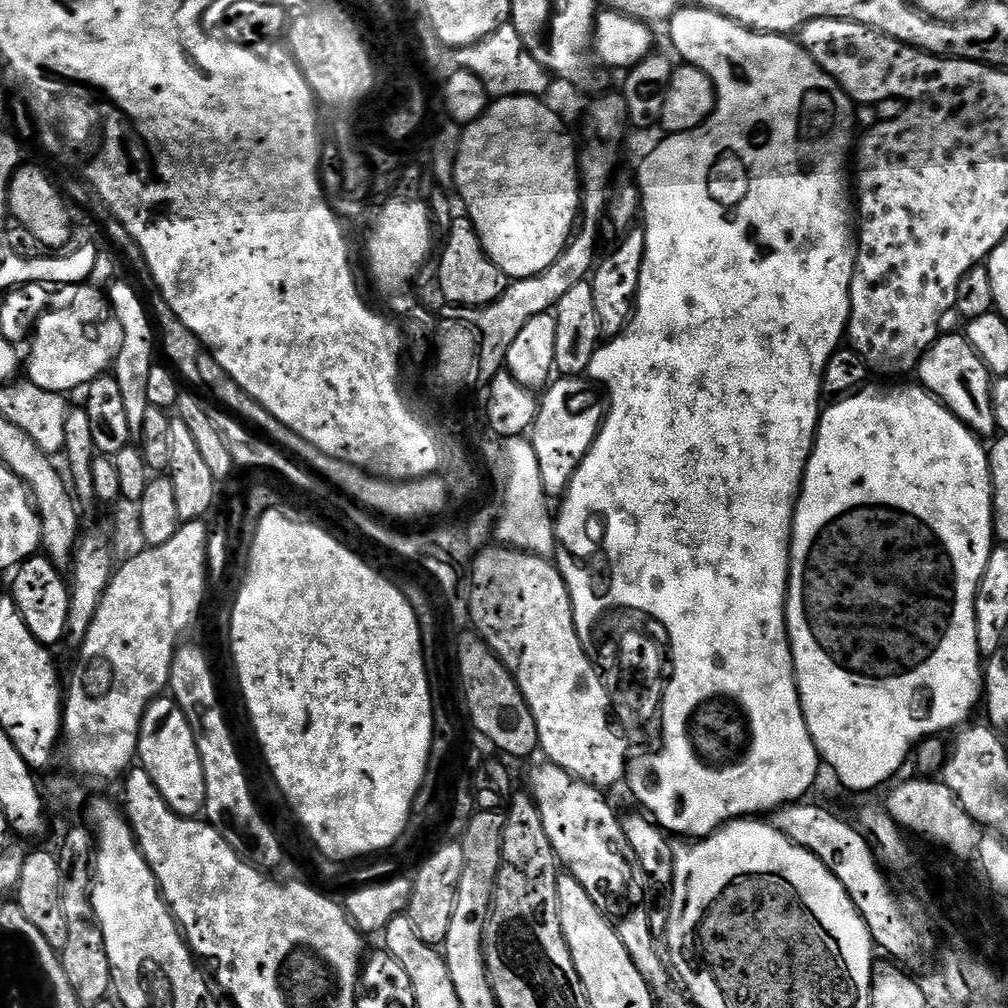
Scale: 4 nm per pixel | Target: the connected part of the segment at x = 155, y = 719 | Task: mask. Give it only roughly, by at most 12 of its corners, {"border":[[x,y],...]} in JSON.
{"border":[[171,695],[149,706],[139,767],[178,816],[204,811],[194,730]]}

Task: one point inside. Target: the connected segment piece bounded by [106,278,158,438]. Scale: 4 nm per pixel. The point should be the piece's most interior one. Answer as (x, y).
(137, 345)

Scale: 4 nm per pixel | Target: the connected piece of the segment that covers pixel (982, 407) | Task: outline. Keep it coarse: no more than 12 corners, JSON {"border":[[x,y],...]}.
{"border":[[967,335],[920,359],[922,387],[992,438],[994,377]]}

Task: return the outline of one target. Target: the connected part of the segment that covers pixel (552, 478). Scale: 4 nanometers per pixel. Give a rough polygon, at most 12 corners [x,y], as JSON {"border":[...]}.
{"border":[[588,378],[553,379],[530,439],[560,498],[606,419]]}

